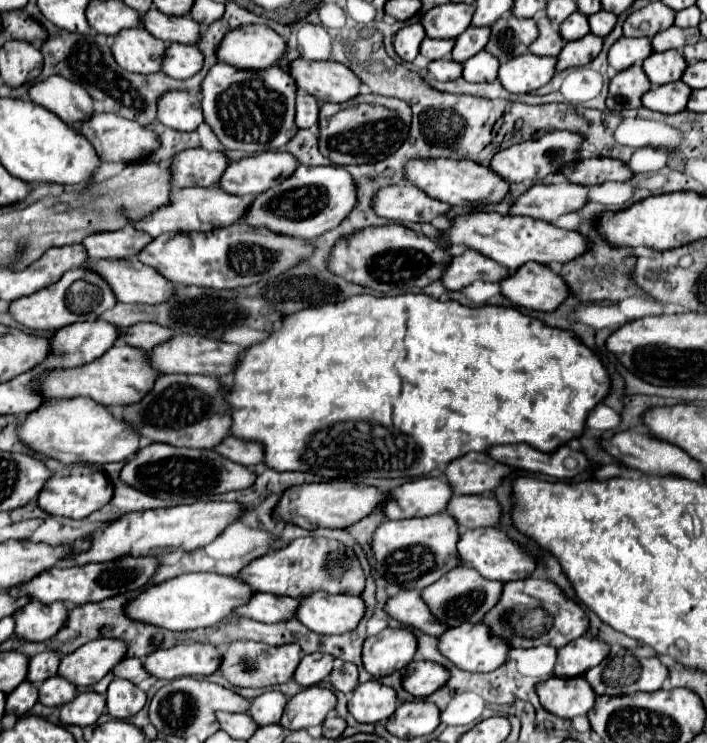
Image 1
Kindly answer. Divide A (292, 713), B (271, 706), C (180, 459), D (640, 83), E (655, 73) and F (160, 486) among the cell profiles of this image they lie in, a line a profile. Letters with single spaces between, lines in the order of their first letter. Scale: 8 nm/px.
A
B
C F
D
E

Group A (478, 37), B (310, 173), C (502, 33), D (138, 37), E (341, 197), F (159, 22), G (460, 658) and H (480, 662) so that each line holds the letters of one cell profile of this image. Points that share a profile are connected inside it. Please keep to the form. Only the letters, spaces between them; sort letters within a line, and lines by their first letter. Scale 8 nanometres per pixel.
A
B E
C
D
F
G H

